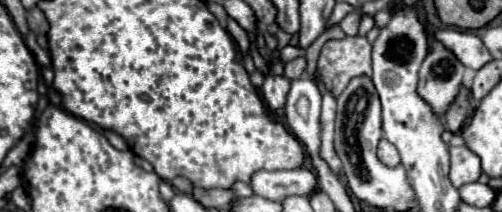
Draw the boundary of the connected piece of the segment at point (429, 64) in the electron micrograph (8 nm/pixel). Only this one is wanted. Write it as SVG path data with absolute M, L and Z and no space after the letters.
M441 45L433 47L419 69L417 95L433 109L433 113L445 115L459 93L463 71L465 67L451 51L443 49Z

